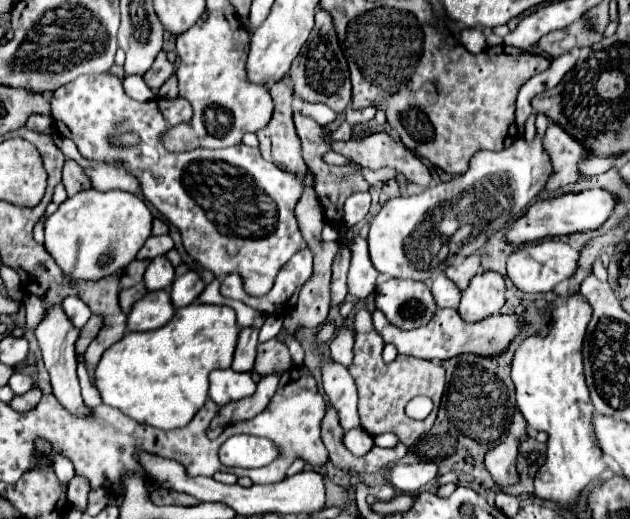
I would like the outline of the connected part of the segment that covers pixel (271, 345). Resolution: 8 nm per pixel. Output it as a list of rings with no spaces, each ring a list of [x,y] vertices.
[[[272,338],[258,346],[258,356],[256,356],[256,364],[254,364],[254,370],[258,374],[266,376],[270,372],[286,372],[293,365],[290,352],[282,342]]]

